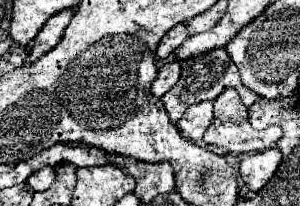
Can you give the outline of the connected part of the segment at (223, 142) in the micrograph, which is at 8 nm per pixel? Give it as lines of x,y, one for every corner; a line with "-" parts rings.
225,89
225,93
215,99
213,125
205,131
203,141
233,153
249,153
267,149
281,137
281,133
281,127
271,127
271,131
255,131
249,123
241,97
235,89

